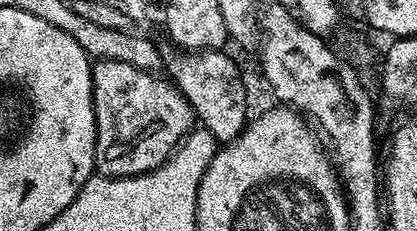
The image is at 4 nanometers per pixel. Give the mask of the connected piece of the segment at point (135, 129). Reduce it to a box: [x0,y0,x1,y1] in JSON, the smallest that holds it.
[92,60,194,180]

